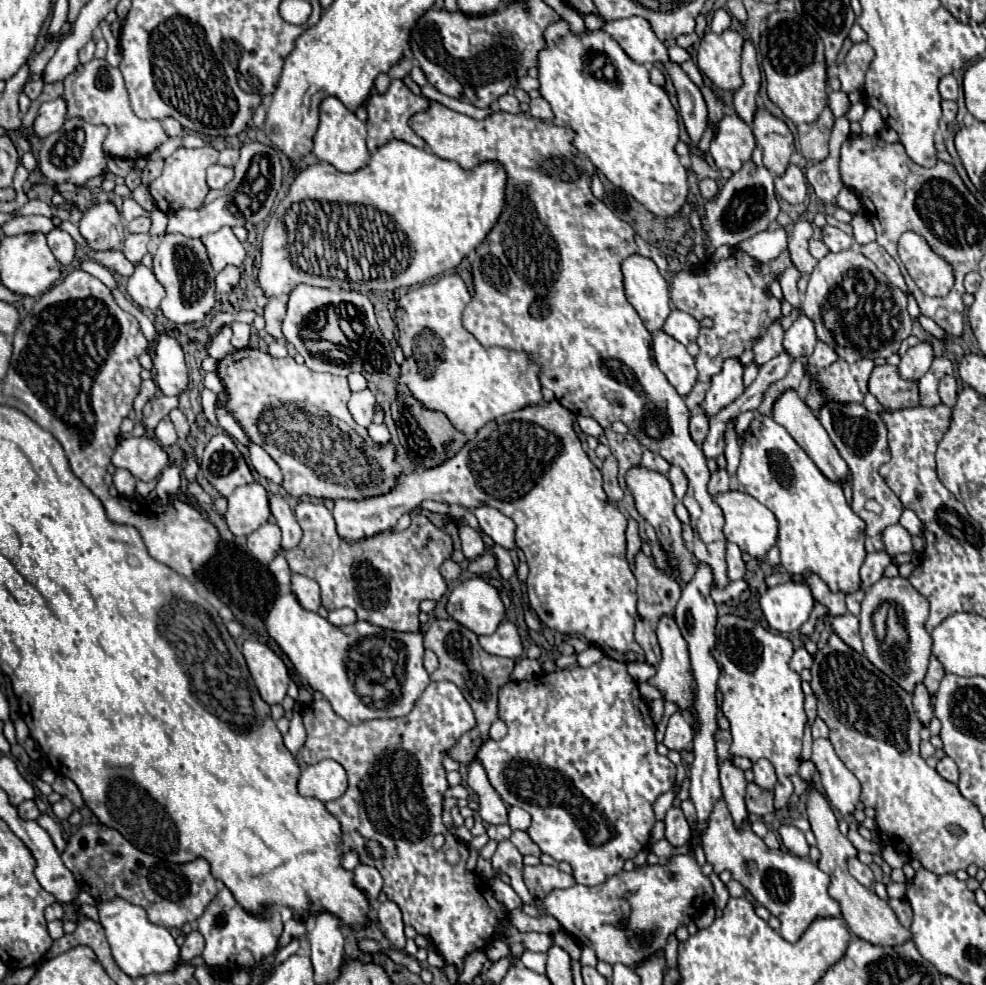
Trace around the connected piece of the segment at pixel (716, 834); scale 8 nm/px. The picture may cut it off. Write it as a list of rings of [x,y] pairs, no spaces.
[[[724,801],[716,803],[710,825],[702,835],[702,845],[706,861],[714,865],[716,873],[728,869],[732,877],[740,881],[760,905],[764,905],[774,917],[780,919],[780,935],[786,941],[798,941],[816,917],[840,917],[838,901],[828,895],[830,877],[810,859],[796,857],[786,849],[766,847],[766,843],[752,833],[750,823],[744,823],[744,829],[736,831]]]

